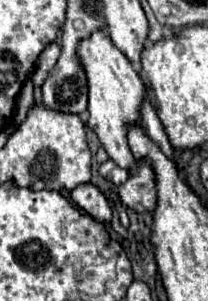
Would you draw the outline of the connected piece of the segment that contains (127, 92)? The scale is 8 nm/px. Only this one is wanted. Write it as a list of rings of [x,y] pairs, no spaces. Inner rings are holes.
[[[105,29],[93,31],[87,39],[81,39],[77,45],[77,59],[87,75],[89,85],[89,121],[87,125],[95,131],[101,145],[109,153],[109,157],[123,169],[131,169],[137,165],[127,145],[127,125],[137,123],[141,119],[139,105],[145,95],[145,85],[139,73],[133,69],[131,61],[113,45],[111,37]]]

